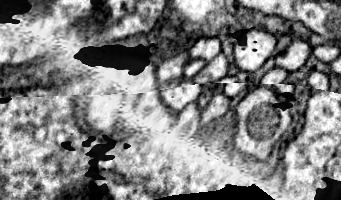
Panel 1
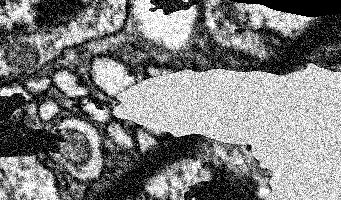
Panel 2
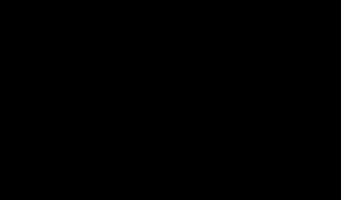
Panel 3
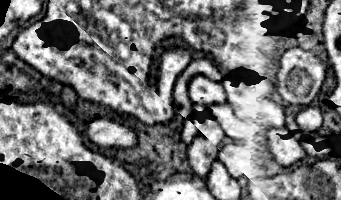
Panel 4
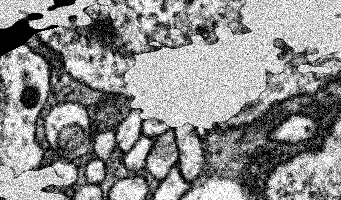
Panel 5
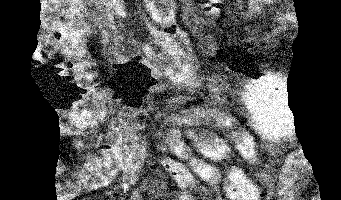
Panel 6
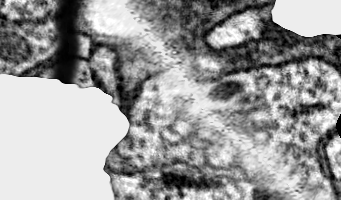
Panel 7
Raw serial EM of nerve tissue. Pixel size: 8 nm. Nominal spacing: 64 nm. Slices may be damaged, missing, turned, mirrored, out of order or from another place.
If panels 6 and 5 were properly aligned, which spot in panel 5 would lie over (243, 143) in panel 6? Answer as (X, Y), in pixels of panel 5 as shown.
(169, 191)

